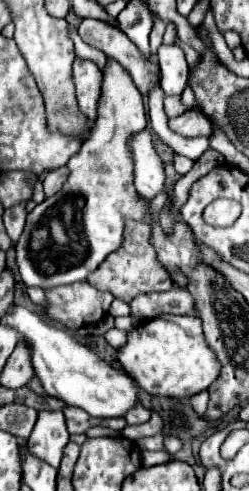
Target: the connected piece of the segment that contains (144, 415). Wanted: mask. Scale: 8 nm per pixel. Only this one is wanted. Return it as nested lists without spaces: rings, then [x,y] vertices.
[[[137,403],[133,409],[129,409],[129,411],[125,413],[125,421],[127,421],[129,425],[135,425],[135,423],[145,423],[145,421],[149,421],[149,417],[151,417],[149,409],[145,409],[141,403]]]

